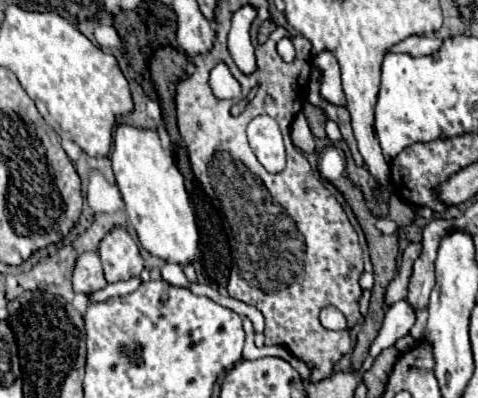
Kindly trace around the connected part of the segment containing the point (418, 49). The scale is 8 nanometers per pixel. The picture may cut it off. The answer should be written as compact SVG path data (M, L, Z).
M410 36L402 42L398 42L396 46L392 46L392 52L398 54L408 54L408 56L430 56L434 52L438 52L442 46L440 38L434 36Z

